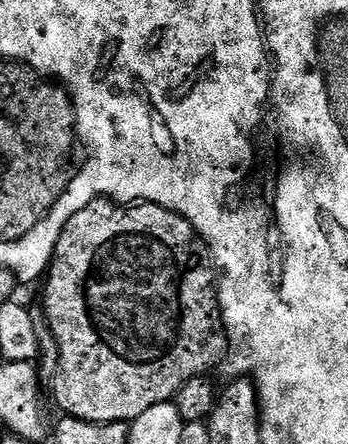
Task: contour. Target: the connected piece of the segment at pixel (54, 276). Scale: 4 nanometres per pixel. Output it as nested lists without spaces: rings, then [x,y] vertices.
[[[97,199],[92,205],[84,205],[58,238],[54,255],[50,258],[50,266],[44,276],[46,283],[46,319],[50,322],[50,331],[58,342],[58,372],[54,375],[54,399],[58,407],[69,418],[88,421],[89,423],[124,423],[129,424],[140,413],[152,409],[152,405],[160,405],[173,400],[184,385],[184,381],[192,381],[192,377],[206,375],[214,362],[225,356],[226,327],[222,323],[222,307],[218,304],[218,288],[216,286],[216,268],[210,258],[210,249],[198,236],[196,229],[184,217],[172,213],[155,203],[136,203],[123,205],[108,199]]]

